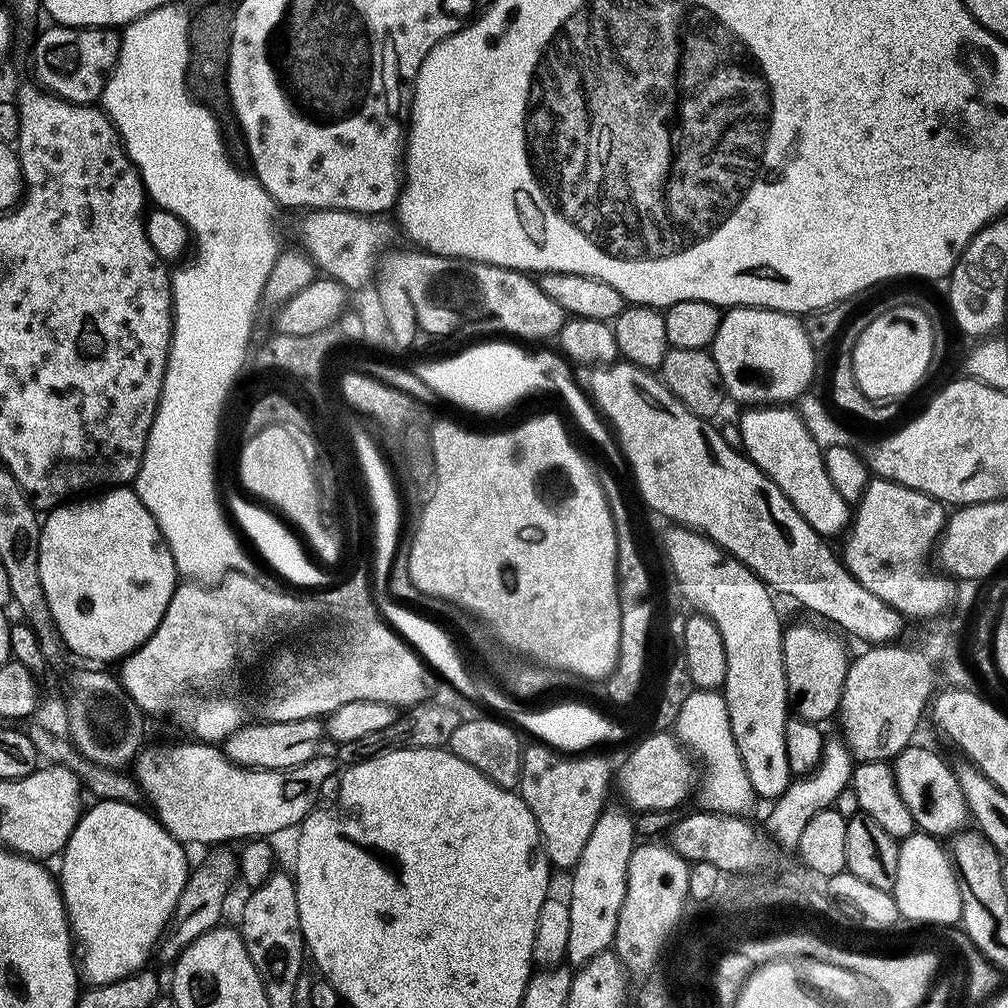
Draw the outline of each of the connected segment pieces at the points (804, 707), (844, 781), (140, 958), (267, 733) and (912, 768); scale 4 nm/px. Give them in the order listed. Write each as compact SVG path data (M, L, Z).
M788 624L784 630L784 669L788 683L788 695L794 705L794 712L799 719L821 722L837 715L842 702L843 682L850 663L850 653L844 649L841 637L827 627L819 628L816 624Z
M840 738L837 740L825 739L824 757L820 759L820 765L813 772L809 772L807 776L793 779L792 783L788 785L788 789L777 800L771 801L769 808L772 809L768 812L767 835L781 849L799 849L802 833L809 824L810 818L814 818L814 814L835 805L838 794L850 787L852 783L853 769L854 757L845 741Z
M97 799L92 805L93 808L81 815L80 821L74 826L74 830L70 834L68 844L63 850L60 864L60 872L58 871L58 883L64 898L64 907L68 909L68 919L74 937L75 947L78 949L78 972L81 977L88 979L89 985L93 984L109 984L115 980L126 978L130 974L141 971L145 967L144 964L148 960L148 955L157 951L158 945L168 927L168 922L172 918L172 912L178 906L178 898L182 894L182 890L186 886L190 875L190 863L188 864L188 856L185 845L181 841L175 840L171 834L165 830L156 819L151 811L145 810L143 807L136 807L127 804L124 801L108 801Z
M319 719L294 722L268 720L263 723L245 722L241 728L234 730L234 734L226 737L222 742L225 758L243 768L284 772L287 768L302 766L302 762L310 762L310 758L321 755L320 743L325 743L326 728Z
M909 746L901 750L891 765L902 801L913 815L915 827L937 838L959 833L969 821L968 806L958 785L955 769L934 750L926 746Z

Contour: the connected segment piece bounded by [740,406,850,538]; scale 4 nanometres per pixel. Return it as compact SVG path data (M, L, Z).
M752 406L740 420L740 440L743 451L749 460L760 467L775 484L790 498L790 502L806 518L812 529L825 538L833 538L845 531L850 524L850 504L842 494L836 492L836 487L830 482L824 465L824 453L811 430L804 425L804 419L799 411L792 406Z

